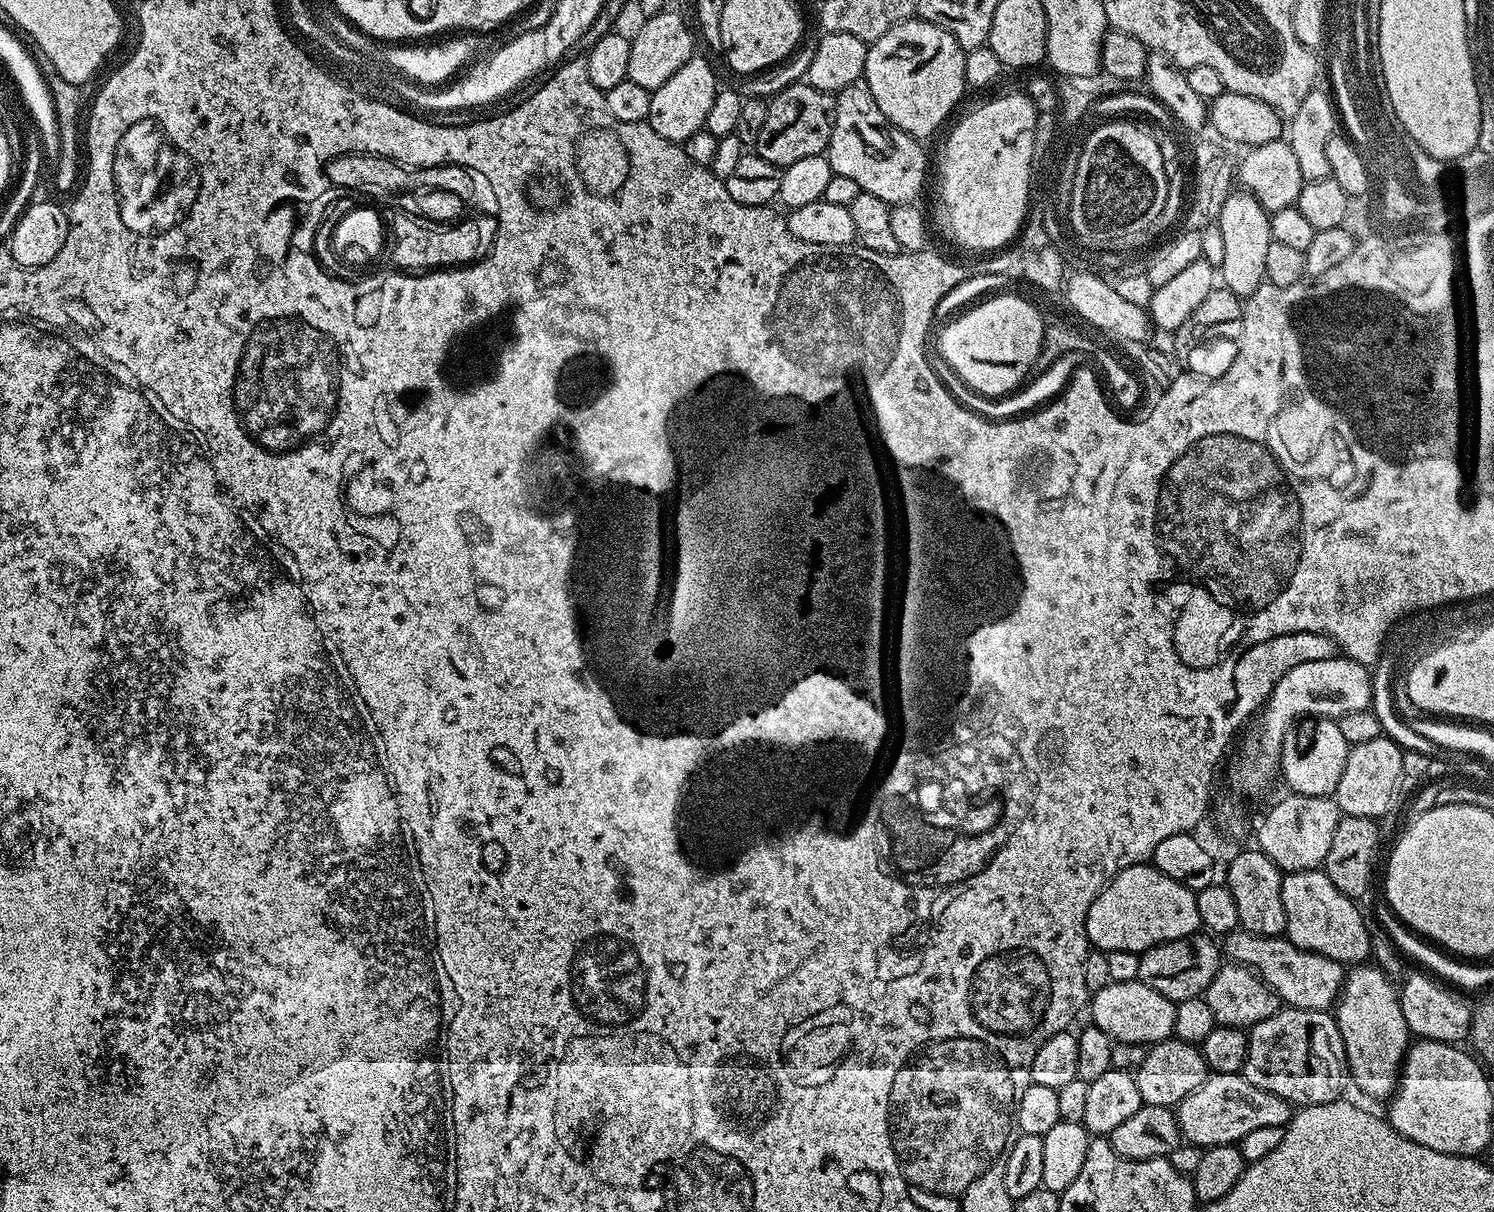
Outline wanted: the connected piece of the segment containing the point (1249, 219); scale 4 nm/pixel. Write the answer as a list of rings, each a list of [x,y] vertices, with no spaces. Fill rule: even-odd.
[[[1236,190],[1231,193],[1222,206],[1218,219],[1222,230],[1222,262],[1218,265],[1218,276],[1223,287],[1230,289],[1235,296],[1247,298],[1258,290],[1260,284],[1265,283],[1264,271],[1266,270],[1266,250],[1272,241],[1272,221],[1269,213],[1265,212],[1263,206],[1256,201],[1256,197],[1247,190]]]

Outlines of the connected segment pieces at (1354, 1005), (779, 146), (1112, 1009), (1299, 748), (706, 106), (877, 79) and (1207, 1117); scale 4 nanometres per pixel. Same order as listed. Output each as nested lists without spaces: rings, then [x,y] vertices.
[[[1365,962],[1353,967],[1345,975],[1344,989],[1340,992],[1340,999],[1334,1005],[1334,1015],[1338,1030],[1342,1034],[1350,1080],[1354,1088],[1356,1084],[1357,1090],[1365,1092],[1372,1100],[1387,1101],[1396,1090],[1404,1057],[1407,1056],[1410,1047],[1410,1033],[1406,1026],[1406,1018],[1402,1018],[1402,1006],[1397,985],[1388,978],[1383,970],[1371,963]]]
[[[807,82],[782,89],[776,97],[768,100],[766,122],[754,145],[755,155],[766,158],[766,162],[777,164],[781,170],[802,158],[825,155],[830,134],[834,130],[835,113],[836,97],[833,93],[818,90]]]
[[[1138,979],[1130,982],[1111,982],[1104,989],[1091,993],[1090,1012],[1091,1008],[1091,1023],[1102,1029],[1112,1041],[1133,1046],[1151,1046],[1169,1039],[1174,1030],[1175,1003],[1162,998],[1158,990],[1150,990],[1150,986]]]
[[[1305,718],[1295,724],[1282,742],[1279,775],[1289,784],[1289,789],[1307,796],[1332,796],[1346,767],[1349,744],[1342,738],[1335,719]]]
[[[693,54],[682,66],[682,70],[674,74],[674,78],[666,78],[666,82],[662,82],[662,86],[652,92],[650,114],[646,122],[655,132],[662,134],[662,138],[683,145],[684,140],[690,138],[690,134],[698,134],[704,128],[706,114],[710,114],[710,106],[717,91],[715,70],[700,54]]]
[[[913,18],[903,20],[898,26],[886,30],[882,38],[868,44],[868,53],[864,63],[863,83],[867,84],[870,94],[874,94],[874,102],[878,102],[878,110],[886,114],[886,118],[894,126],[898,126],[906,134],[917,138],[925,138],[936,132],[944,124],[944,119],[956,108],[956,103],[966,93],[964,83],[965,49],[942,26],[934,26],[930,22]]]
[[[1212,1072],[1194,1094],[1190,1094],[1175,1109],[1176,1121],[1180,1127],[1181,1137],[1189,1144],[1200,1148],[1213,1148],[1219,1144],[1239,1145],[1250,1130],[1261,1126],[1278,1126],[1284,1128],[1294,1115],[1293,1105],[1286,1103],[1278,1094],[1266,1094],[1258,1086],[1250,1086],[1240,1072],[1222,1074]]]

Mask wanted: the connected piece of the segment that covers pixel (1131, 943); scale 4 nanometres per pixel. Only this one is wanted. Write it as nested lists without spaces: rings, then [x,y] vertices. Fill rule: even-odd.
[[[1132,862],[1117,871],[1114,879],[1108,881],[1106,887],[1094,898],[1086,918],[1086,934],[1089,945],[1093,949],[1103,950],[1105,953],[1114,950],[1126,950],[1137,954],[1174,938],[1192,936],[1200,928],[1198,918],[1198,902],[1196,893],[1186,886],[1174,882],[1174,878],[1166,878],[1148,862]]]

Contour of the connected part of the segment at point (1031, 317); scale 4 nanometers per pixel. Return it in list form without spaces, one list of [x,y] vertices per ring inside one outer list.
[[[992,296],[950,321],[945,328],[943,325],[938,332],[938,349],[949,365],[944,364],[980,392],[976,394],[999,398],[1015,393],[1025,383],[1042,346],[1045,327],[1046,320],[1030,301],[1020,296]]]

